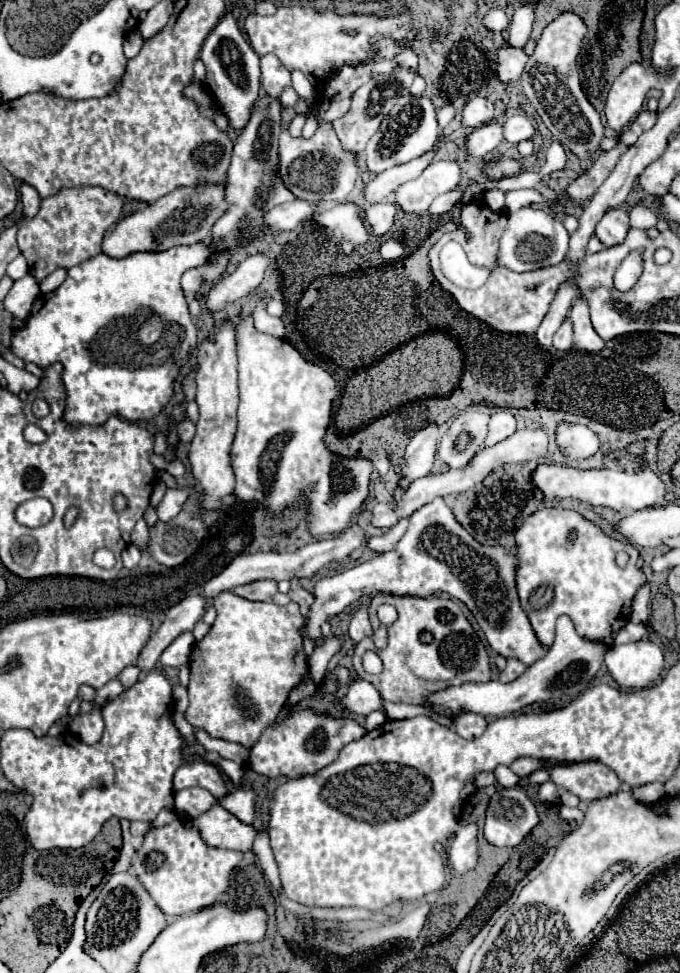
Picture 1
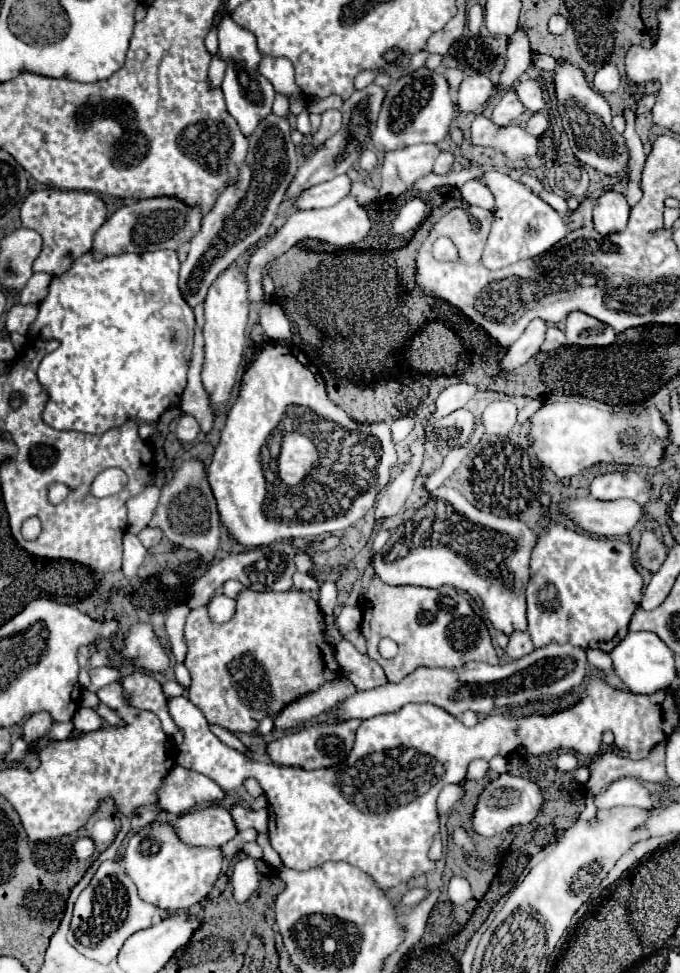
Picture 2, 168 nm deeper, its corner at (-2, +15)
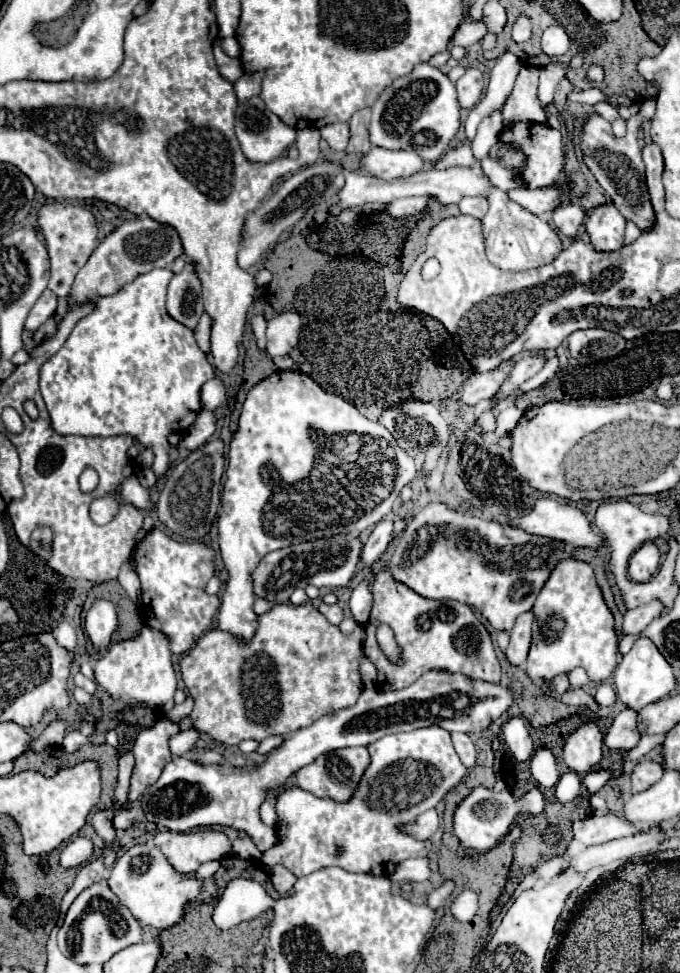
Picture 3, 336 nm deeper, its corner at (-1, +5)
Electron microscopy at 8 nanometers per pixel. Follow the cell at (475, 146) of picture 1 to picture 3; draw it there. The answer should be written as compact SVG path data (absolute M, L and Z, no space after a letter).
M522 66L516 84L502 106L504 126L510 128L518 122L544 122L546 112L536 100L538 90L538 68Z

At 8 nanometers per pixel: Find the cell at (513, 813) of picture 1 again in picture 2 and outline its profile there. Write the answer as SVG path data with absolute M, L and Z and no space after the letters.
M501 774L499 778L491 780L485 786L485 790L481 792L481 796L475 804L471 824L479 836L495 836L495 834L501 834L505 830L511 830L513 826L529 824L537 816L541 806L543 806L543 794L535 782L521 778L521 776Z

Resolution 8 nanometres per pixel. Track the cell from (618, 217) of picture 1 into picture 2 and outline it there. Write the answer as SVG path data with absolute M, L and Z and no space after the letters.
M607 190L597 198L593 208L593 224L595 230L603 236L613 232L623 232L627 228L629 218L629 204L621 192Z

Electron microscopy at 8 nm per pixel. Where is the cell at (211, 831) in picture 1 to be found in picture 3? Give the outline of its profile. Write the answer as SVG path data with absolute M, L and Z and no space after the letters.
M222 830L158 832L154 844L166 854L178 872L196 872L208 860L222 860L232 854L232 844Z

